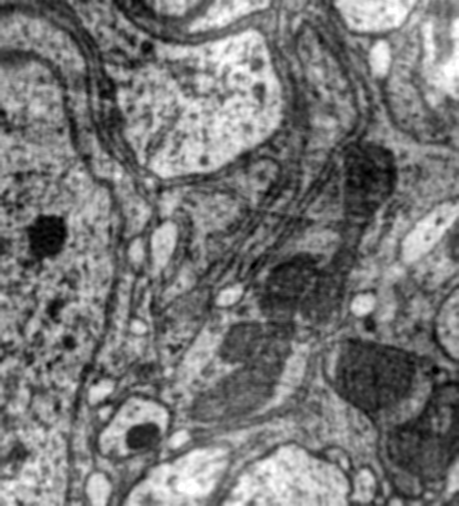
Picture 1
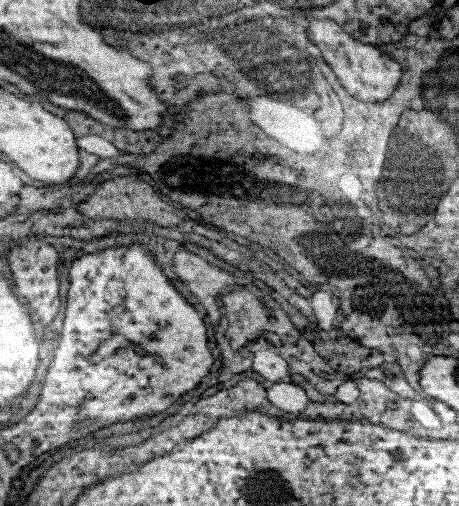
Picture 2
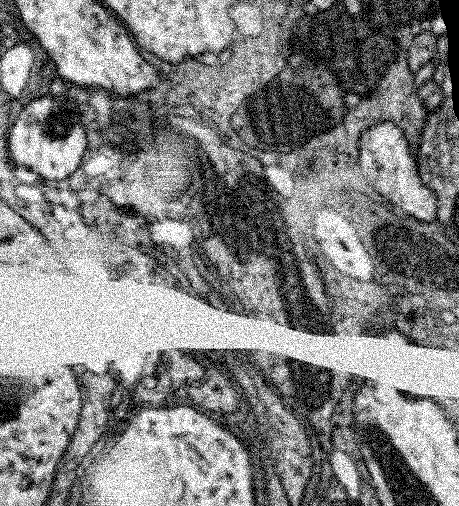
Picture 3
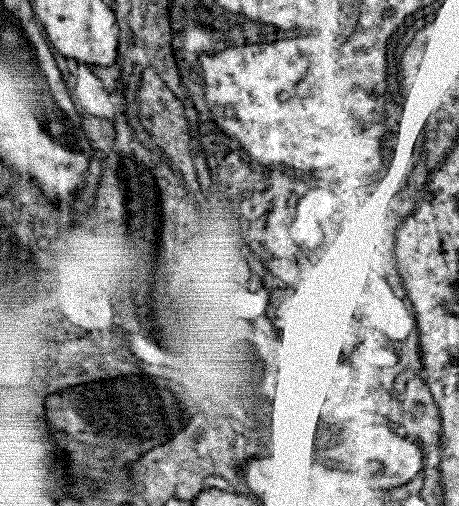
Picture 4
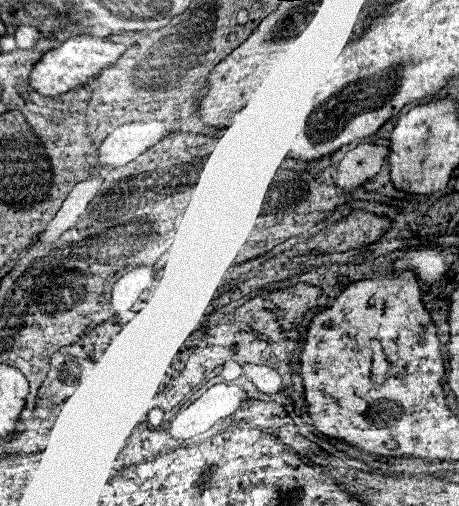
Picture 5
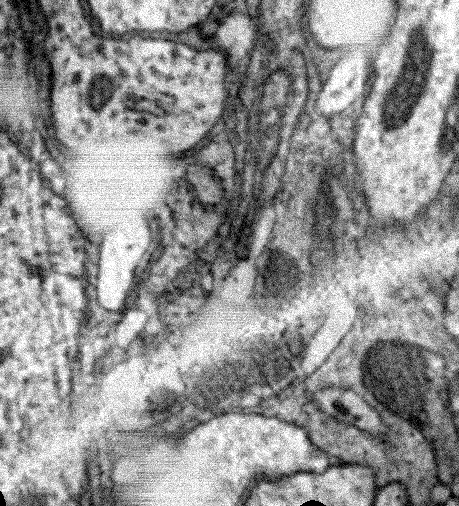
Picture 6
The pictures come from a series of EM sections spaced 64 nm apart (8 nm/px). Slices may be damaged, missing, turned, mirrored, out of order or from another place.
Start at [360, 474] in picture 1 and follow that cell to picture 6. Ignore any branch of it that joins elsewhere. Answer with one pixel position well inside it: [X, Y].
[389, 505]

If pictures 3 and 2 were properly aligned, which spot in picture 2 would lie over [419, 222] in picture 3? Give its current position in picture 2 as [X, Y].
[314, 45]

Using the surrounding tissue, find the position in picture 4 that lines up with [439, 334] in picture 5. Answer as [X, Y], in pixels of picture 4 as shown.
[275, 37]

